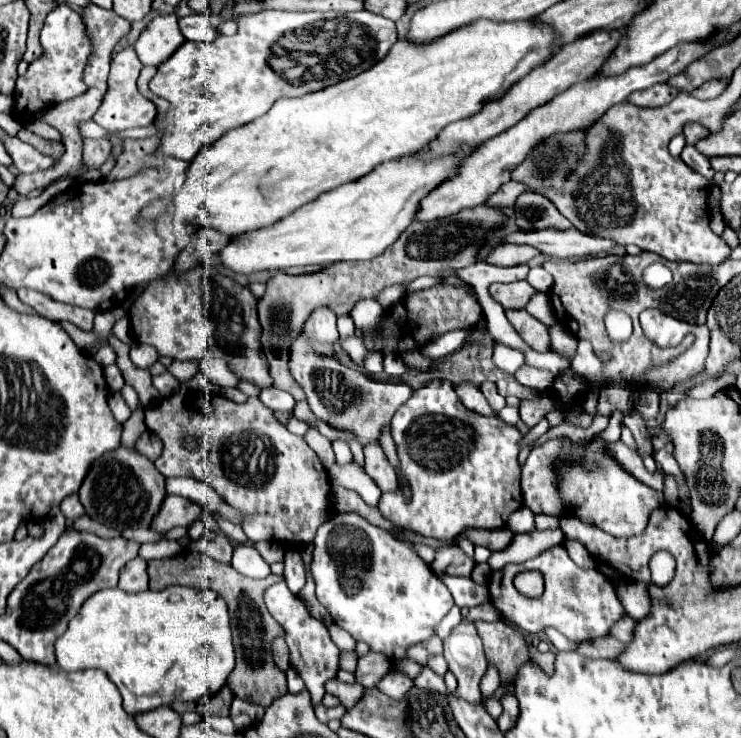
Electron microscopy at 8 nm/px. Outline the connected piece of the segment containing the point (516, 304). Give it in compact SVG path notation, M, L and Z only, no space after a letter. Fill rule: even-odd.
M515 281L515 283L493 283L489 287L489 293L505 309L523 309L529 297L535 293L535 289L527 281Z

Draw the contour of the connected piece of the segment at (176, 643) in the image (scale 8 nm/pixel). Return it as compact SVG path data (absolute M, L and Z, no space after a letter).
M167 587L163 591L125 593L121 589L101 589L93 593L55 643L55 657L65 671L101 669L119 687L123 709L129 715L151 711L173 701L195 701L215 695L225 683L235 665L231 643L231 625L227 605L211 589L197 587Z

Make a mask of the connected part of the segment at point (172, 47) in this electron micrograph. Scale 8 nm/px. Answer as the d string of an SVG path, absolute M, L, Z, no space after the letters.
M171 13L171 15L155 17L143 29L143 33L135 43L135 51L143 65L159 67L183 45L183 41L185 37L179 31L177 15Z

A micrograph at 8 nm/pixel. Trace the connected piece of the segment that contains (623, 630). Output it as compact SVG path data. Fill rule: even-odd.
M625 613L625 615L621 615L621 619L617 619L611 625L609 635L615 637L615 639L619 639L621 643L629 643L629 639L633 637L633 623L635 623L635 619Z

